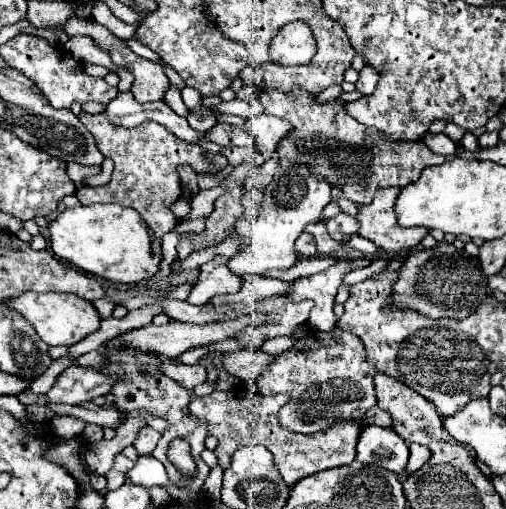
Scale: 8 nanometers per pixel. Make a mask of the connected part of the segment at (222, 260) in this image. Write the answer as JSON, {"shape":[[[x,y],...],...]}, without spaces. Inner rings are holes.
{"shape":[[[217,255],[211,263],[201,265],[199,281],[187,299],[191,305],[199,307],[199,305],[209,303],[217,295],[229,295],[229,293],[239,291],[241,279],[229,271],[227,261],[229,261],[227,257]]]}

